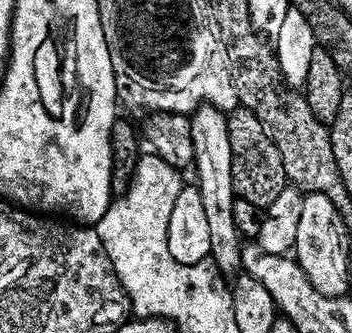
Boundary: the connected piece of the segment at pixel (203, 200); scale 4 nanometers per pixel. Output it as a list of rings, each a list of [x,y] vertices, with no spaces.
[[[202,104],[191,118],[190,134],[193,137],[198,204],[202,218],[209,224],[210,258],[224,276],[232,276],[241,267],[242,240],[239,241],[235,225],[237,198],[232,185],[232,143],[228,133],[228,118],[218,108]]]

